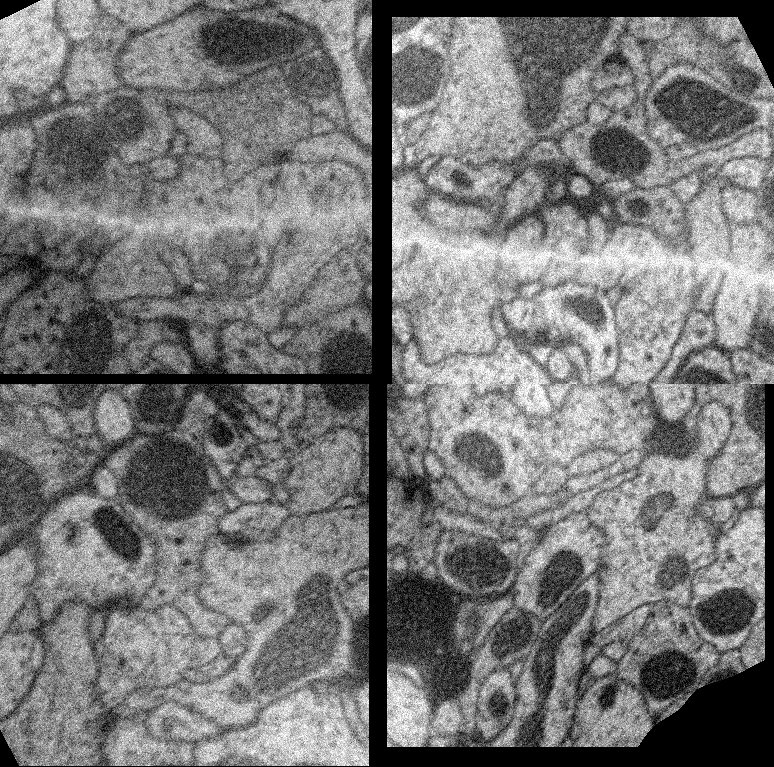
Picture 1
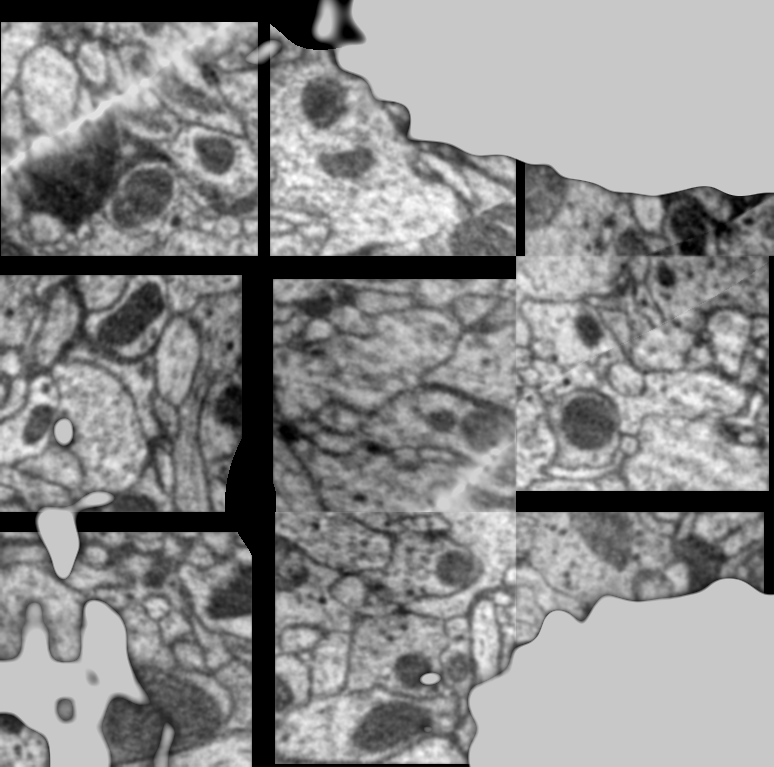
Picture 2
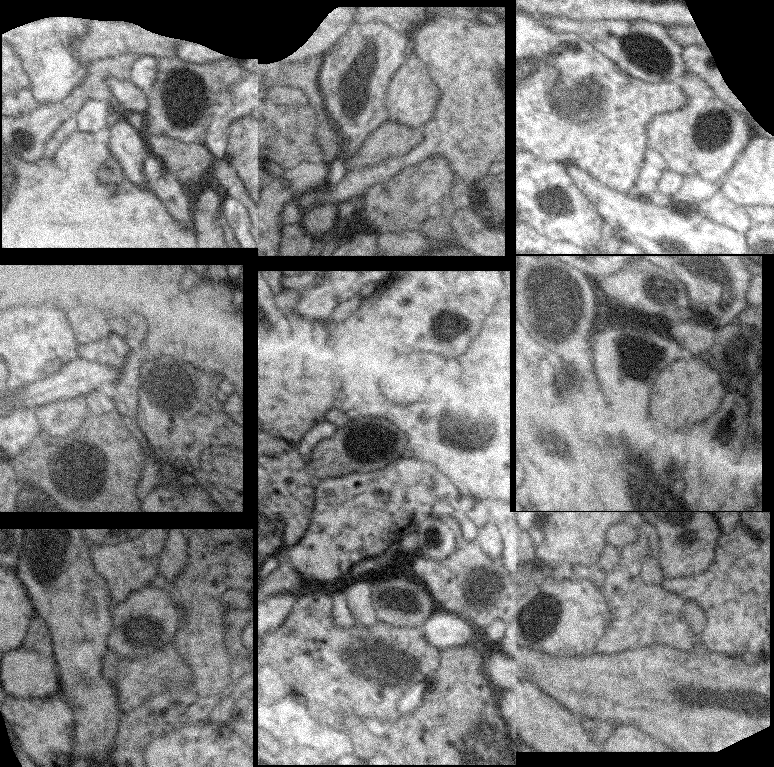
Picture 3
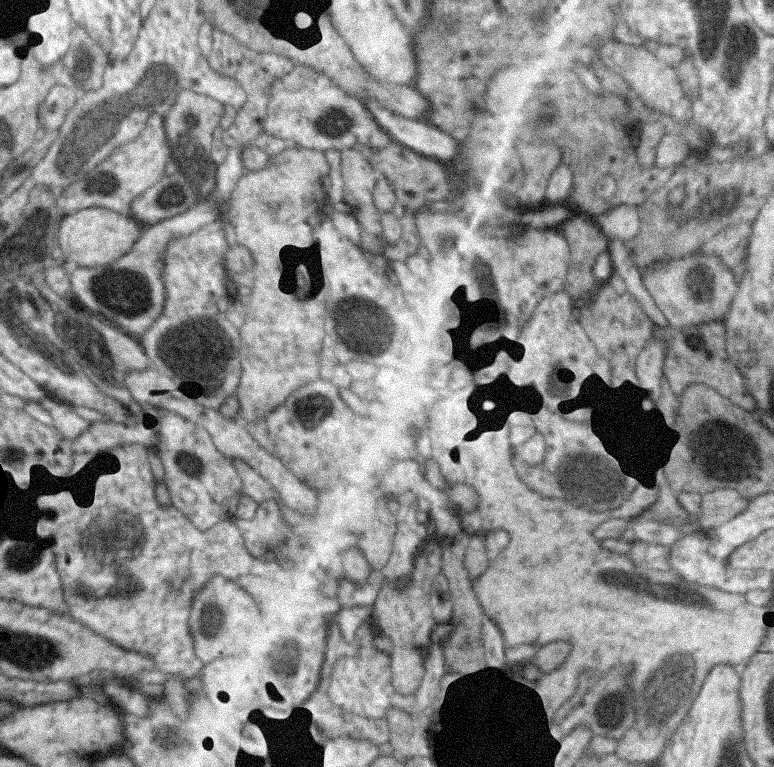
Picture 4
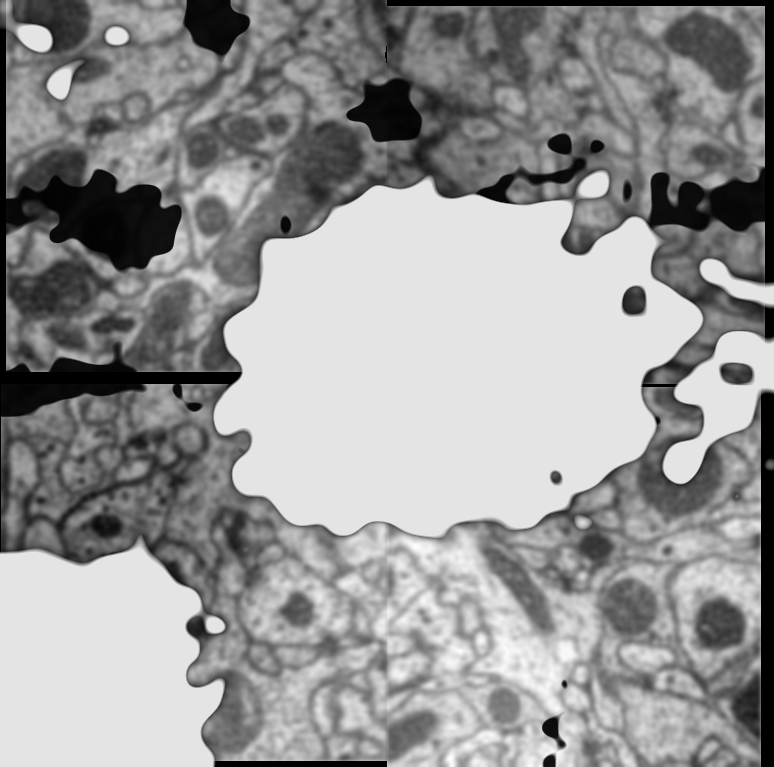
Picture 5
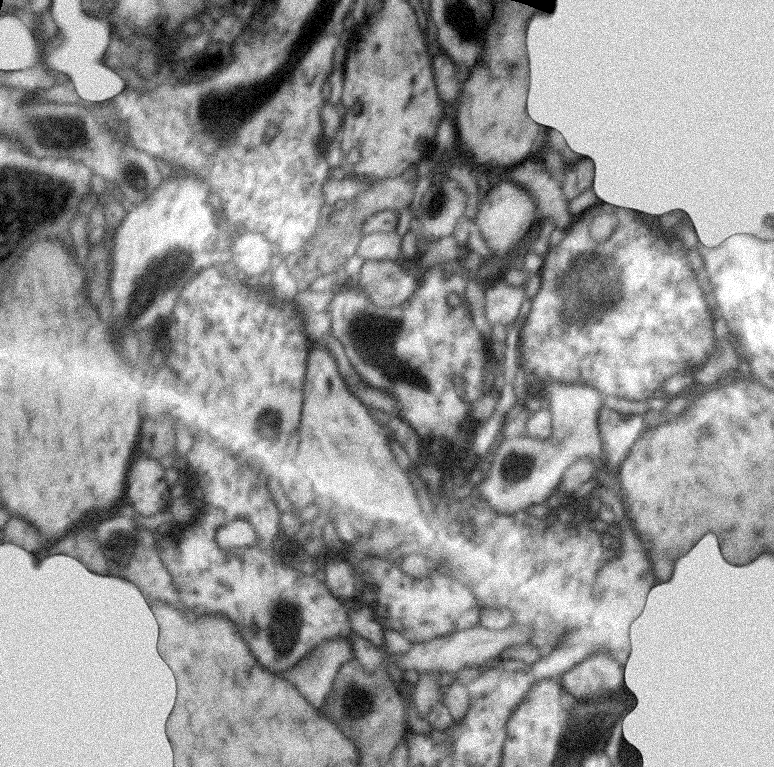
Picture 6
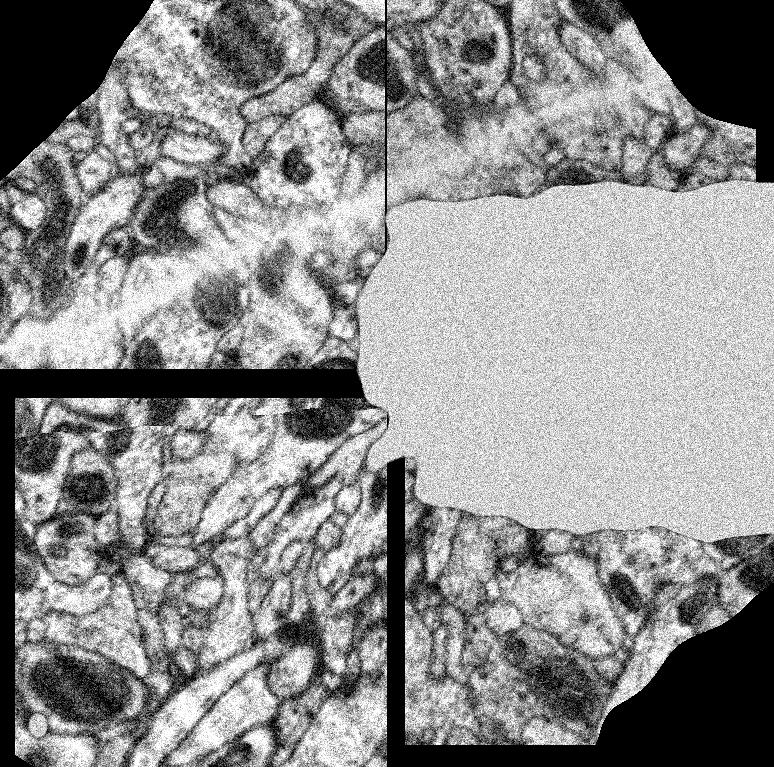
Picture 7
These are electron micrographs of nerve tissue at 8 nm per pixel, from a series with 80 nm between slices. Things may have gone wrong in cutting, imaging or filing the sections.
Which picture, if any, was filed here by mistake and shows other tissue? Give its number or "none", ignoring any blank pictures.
6

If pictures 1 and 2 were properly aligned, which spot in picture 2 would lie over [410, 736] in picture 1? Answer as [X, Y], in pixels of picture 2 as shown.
[44, 53]

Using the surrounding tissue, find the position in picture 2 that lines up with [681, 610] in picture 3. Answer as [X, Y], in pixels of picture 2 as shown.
[346, 444]

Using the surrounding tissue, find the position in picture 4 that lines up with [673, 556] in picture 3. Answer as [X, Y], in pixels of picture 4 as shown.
[201, 110]

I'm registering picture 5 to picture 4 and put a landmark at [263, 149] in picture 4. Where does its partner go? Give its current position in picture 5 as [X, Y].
[245, 55]

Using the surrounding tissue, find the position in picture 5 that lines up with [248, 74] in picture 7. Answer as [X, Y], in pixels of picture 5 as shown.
[242, 695]

